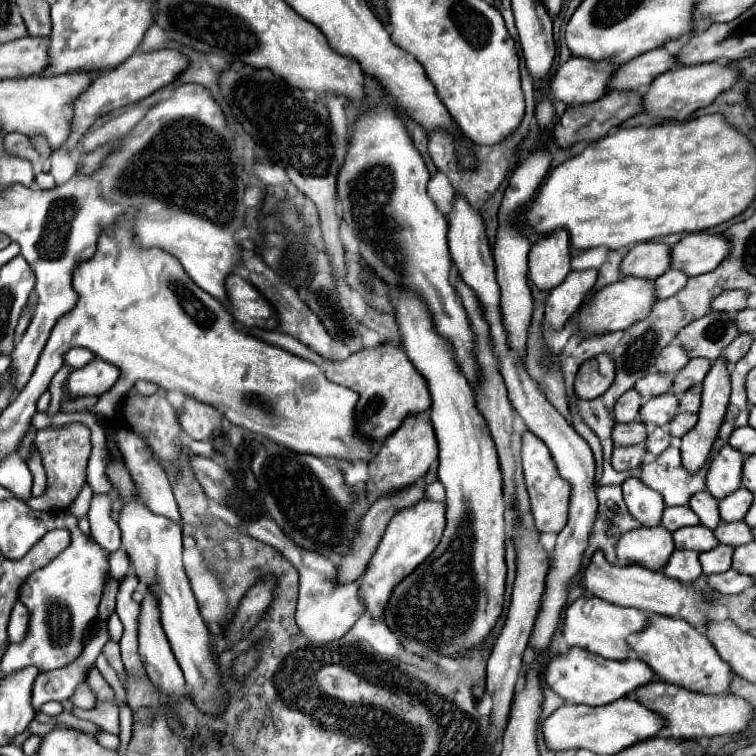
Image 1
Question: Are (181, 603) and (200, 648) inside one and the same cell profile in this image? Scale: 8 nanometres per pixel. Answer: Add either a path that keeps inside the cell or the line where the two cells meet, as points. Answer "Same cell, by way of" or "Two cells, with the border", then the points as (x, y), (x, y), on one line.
Same cell, by way of (184, 638)

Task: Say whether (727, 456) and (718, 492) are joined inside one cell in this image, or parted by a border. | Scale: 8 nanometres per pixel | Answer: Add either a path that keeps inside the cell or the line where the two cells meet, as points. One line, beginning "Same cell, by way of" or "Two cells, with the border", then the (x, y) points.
Same cell, by way of (732, 460), (724, 468), (716, 480)

